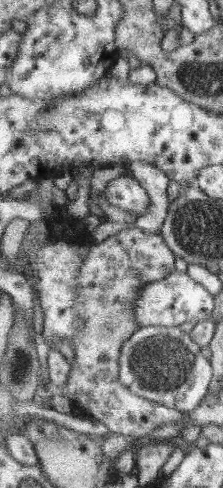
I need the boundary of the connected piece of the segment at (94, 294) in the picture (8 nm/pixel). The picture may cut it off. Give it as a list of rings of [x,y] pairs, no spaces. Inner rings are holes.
[[[132,225],[91,246],[79,270],[75,309],[81,320],[73,347],[76,357],[69,382],[60,392],[87,415],[101,421],[110,432],[143,438],[163,425],[185,420],[183,416],[187,418],[183,411],[133,393],[121,381],[123,345],[140,328],[135,301],[145,285],[161,281],[176,271],[175,255],[163,235]]]

